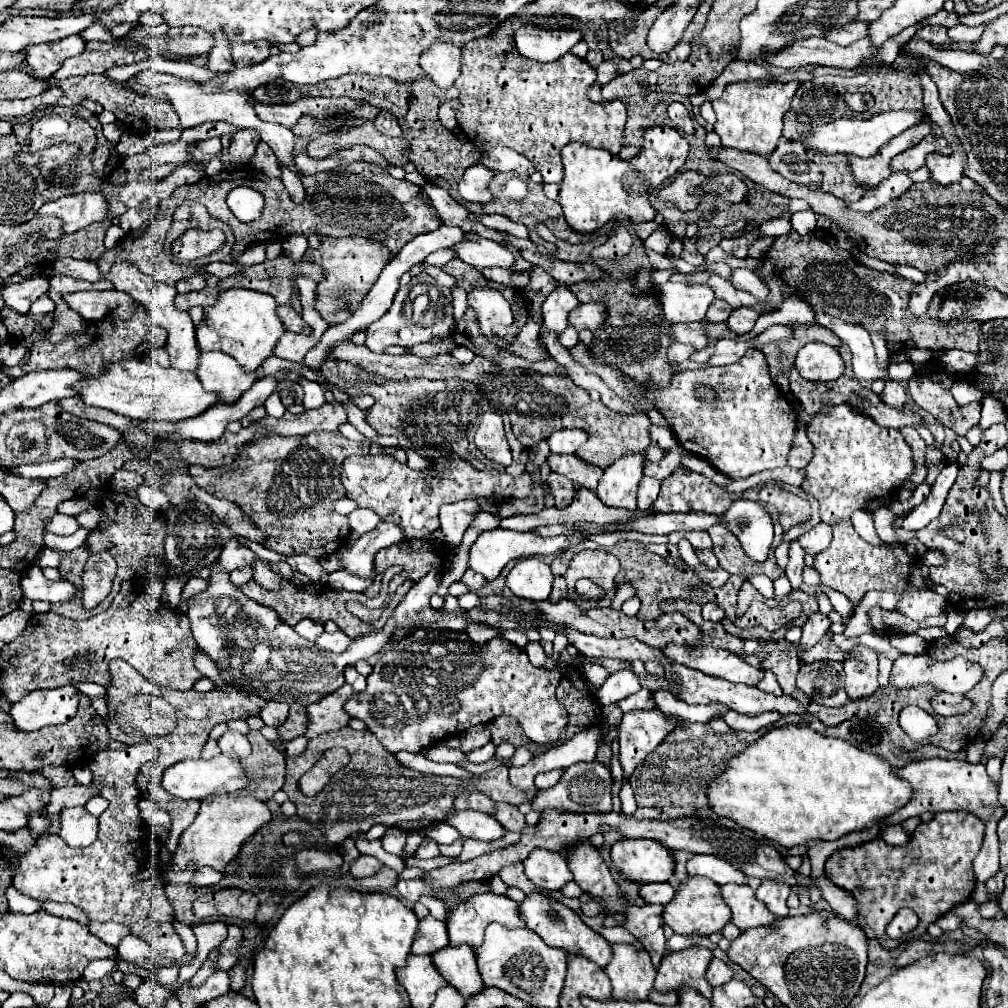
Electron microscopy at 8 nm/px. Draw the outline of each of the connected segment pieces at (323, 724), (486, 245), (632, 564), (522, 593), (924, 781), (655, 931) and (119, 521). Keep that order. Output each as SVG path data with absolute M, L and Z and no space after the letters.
M344 684L340 690L336 690L334 694L324 696L320 702L314 702L308 706L308 716L310 716L310 724L306 730L308 738L314 738L318 734L324 732L332 732L332 730L340 730L344 726L348 726L350 716L344 710L344 704L354 696L356 692Z
M478 238L474 242L462 240L454 246L454 250L462 262L466 262L478 270L492 268L492 266L512 268L516 264L514 254L506 246L496 244L494 240L486 240L486 238Z
M628 540L618 542L612 546L612 554L620 560L620 572L616 576L616 584L632 584L636 588L636 596L640 598L642 606L640 612L636 614L640 620L654 620L662 614L660 602L668 598L688 598L688 586L702 584L700 576L682 560L666 560L662 556L650 556L650 552L644 550L628 550Z
M538 558L520 560L506 576L506 586L518 598L530 598L532 602L548 600L552 588L552 570Z
M930 758L930 760L910 762L908 766L898 768L898 776L906 778L912 784L914 796L912 796L912 800L904 808L900 808L892 816L888 816L884 822L886 824L900 824L902 820L912 818L912 816L920 816L924 812L932 812L932 814L934 812L942 812L942 810L968 810L968 812L974 812L986 824L984 844L982 844L978 856L974 858L976 882L984 884L988 878L992 878L998 872L998 836L996 836L996 824L1006 814L1006 810L1002 810L1002 804L998 802L998 782L994 782L988 776L986 766L982 762L972 764L972 762L966 762L966 760Z
M628 904L626 906L624 928L638 942L642 942L642 946L650 954L654 966L660 964L660 960L666 952L666 938L664 938L662 926L664 926L662 906L654 906L654 904L646 904L646 906Z
M104 498L104 520L98 524L98 528L94 528L88 538L86 538L86 544L78 550L72 550L66 554L66 558L62 560L60 564L60 572L62 572L62 578L80 586L82 584L82 570L84 570L84 564L86 560L90 558L90 554L96 554L96 552L102 552L102 550L108 550L114 560L118 562L118 574L114 578L114 586L112 586L112 592L106 596L104 602L100 602L94 610L86 610L82 606L82 600L76 596L72 602L60 602L60 604L52 604L50 610L64 616L64 618L72 618L72 620L86 620L90 616L94 616L96 612L102 612L110 606L112 598L118 594L118 588L124 580L132 580L132 578L140 578L146 570L146 560L148 556L158 556L164 560L164 538L166 538L166 522L162 516L154 514L152 510L148 510L138 498L130 498L130 500L122 500L122 502L112 502L112 500L106 500Z

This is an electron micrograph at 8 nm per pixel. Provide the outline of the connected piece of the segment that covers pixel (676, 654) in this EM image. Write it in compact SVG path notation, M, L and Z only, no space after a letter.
M672 643L660 649L670 660L682 666L690 666L694 670L706 672L716 678L724 678L734 684L756 686L764 676L764 670L746 664L746 660L740 654L716 650L712 646L698 646L694 650L688 650L684 646Z

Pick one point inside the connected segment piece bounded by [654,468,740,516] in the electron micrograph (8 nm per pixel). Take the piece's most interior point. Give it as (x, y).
(685, 490)

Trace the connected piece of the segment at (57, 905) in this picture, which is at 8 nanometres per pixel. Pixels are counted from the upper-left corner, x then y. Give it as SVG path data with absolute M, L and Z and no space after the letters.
M44 900L44 902L42 902L42 908L50 914L54 914L54 916L78 920L80 924L88 924L88 918L84 916L84 912L82 912L80 908L76 908L76 906L72 906L72 904Z

